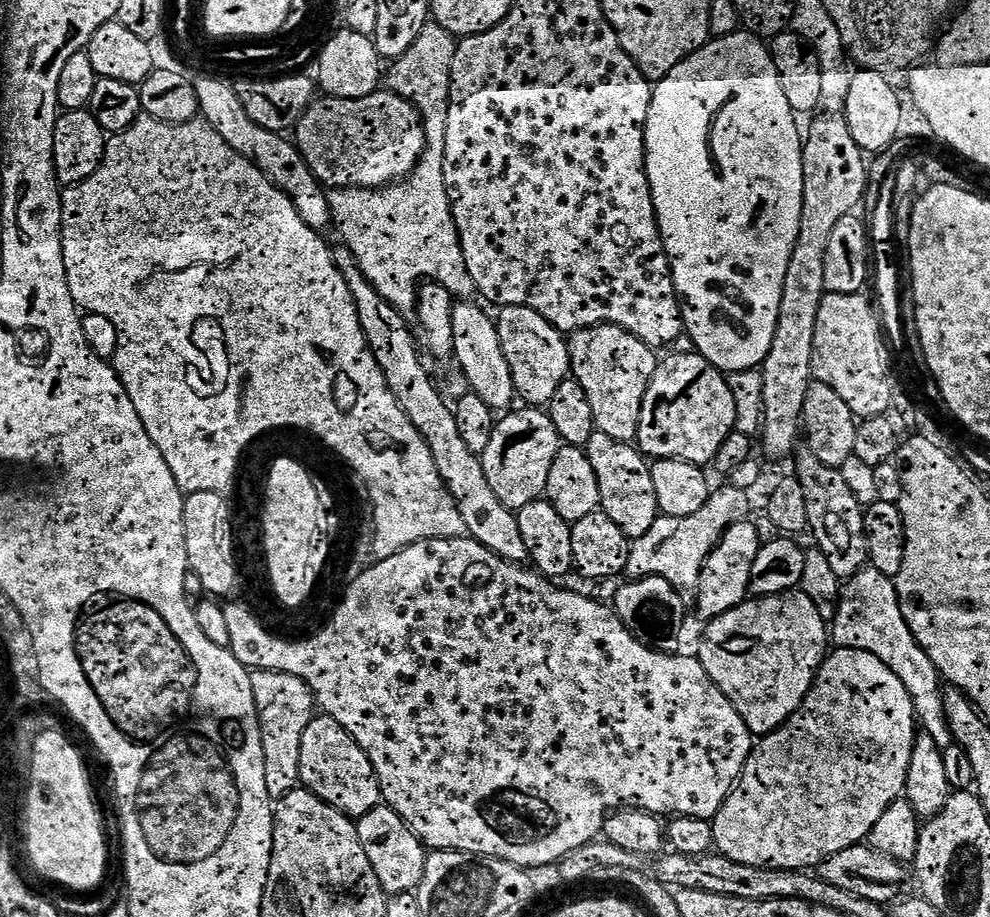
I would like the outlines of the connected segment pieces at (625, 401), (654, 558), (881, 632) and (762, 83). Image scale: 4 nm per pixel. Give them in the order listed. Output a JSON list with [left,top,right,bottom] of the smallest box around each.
[[567,324,657,443],[627,486,749,593],[830,566,954,750],[644,30,803,374]]

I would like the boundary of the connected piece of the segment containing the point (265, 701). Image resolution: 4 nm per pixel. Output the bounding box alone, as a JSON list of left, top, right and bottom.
[251,670,314,798]

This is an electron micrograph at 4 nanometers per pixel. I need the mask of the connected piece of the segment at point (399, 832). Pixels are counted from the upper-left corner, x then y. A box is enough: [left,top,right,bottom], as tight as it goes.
[355,806,426,893]

